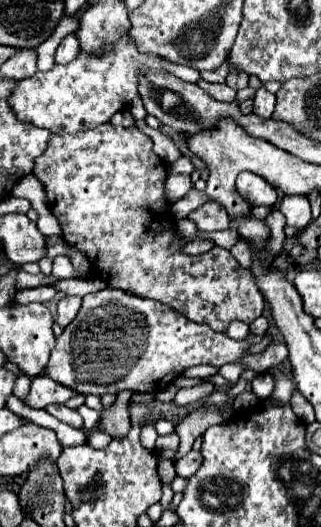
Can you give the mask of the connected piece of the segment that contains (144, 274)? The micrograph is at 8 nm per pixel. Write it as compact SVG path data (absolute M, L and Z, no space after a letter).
M103 123L73 135L51 135L47 151L35 159L33 175L47 191L49 209L59 221L63 239L89 257L93 273L97 273L107 287L161 301L187 319L209 325L213 331L227 331L233 319L251 323L263 313L263 295L257 291L253 277L227 249L215 245L211 251L195 257L181 251L183 241L171 225L169 203L165 199L167 163L155 155L153 141L137 127Z

